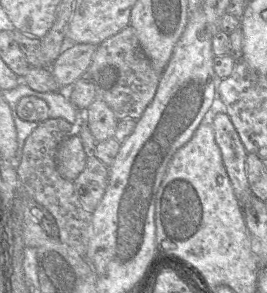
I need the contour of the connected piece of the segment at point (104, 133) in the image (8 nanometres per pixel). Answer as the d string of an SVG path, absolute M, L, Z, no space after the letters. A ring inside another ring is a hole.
M96 98L83 113L83 121L88 125L96 142L113 138L118 125L112 109L101 99Z

